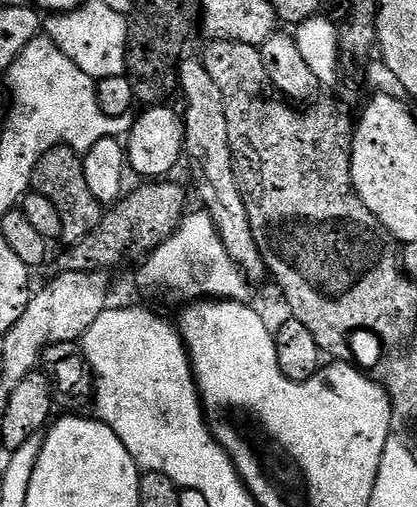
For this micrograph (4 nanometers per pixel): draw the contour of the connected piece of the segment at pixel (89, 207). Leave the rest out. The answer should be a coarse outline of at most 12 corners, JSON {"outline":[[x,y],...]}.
{"outline":[[53,146],[32,189],[59,208],[61,238],[78,242],[101,222],[82,155]]}

